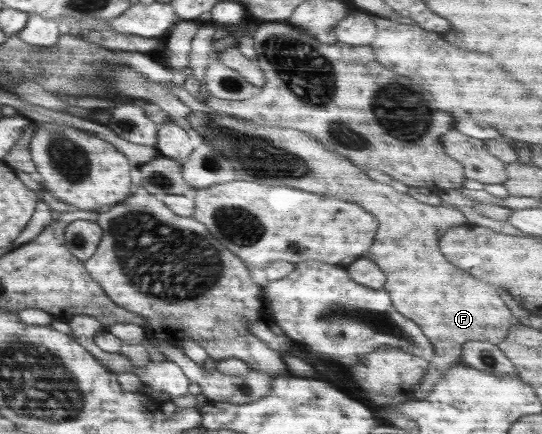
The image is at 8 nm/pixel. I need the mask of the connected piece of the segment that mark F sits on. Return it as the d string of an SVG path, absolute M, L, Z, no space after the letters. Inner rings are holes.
M190 112L187 116L190 126L201 135L200 141L209 141L211 148L217 148L223 158L227 158L237 171L247 171L251 177L266 179L266 185L285 186L284 183L301 183L305 179L305 187L313 183L313 193L325 193L325 195L355 202L373 214L379 222L375 243L371 249L365 253L367 259L373 259L373 263L387 273L387 283L382 289L387 289L391 295L393 308L401 315L415 321L421 331L429 339L430 345L434 348L435 357L431 361L431 369L427 371L423 379L412 387L411 393L407 394L406 401L421 401L425 395L433 391L436 383L441 381L449 365L453 362L461 361L462 347L469 341L483 341L493 345L502 343L508 334L508 329L515 324L515 318L503 302L501 297L497 297L495 287L473 279L469 273L457 269L451 265L449 260L441 253L438 246L438 239L441 233L453 226L467 223L465 216L456 208L433 206L423 204L407 193L397 192L389 184L382 184L371 180L365 169L355 165L350 159L343 159L344 155L335 155L323 149L315 139L311 139L305 133L299 133L295 129L271 129L271 127L261 127L255 122L247 119L237 119L236 116L229 117L220 112Z

